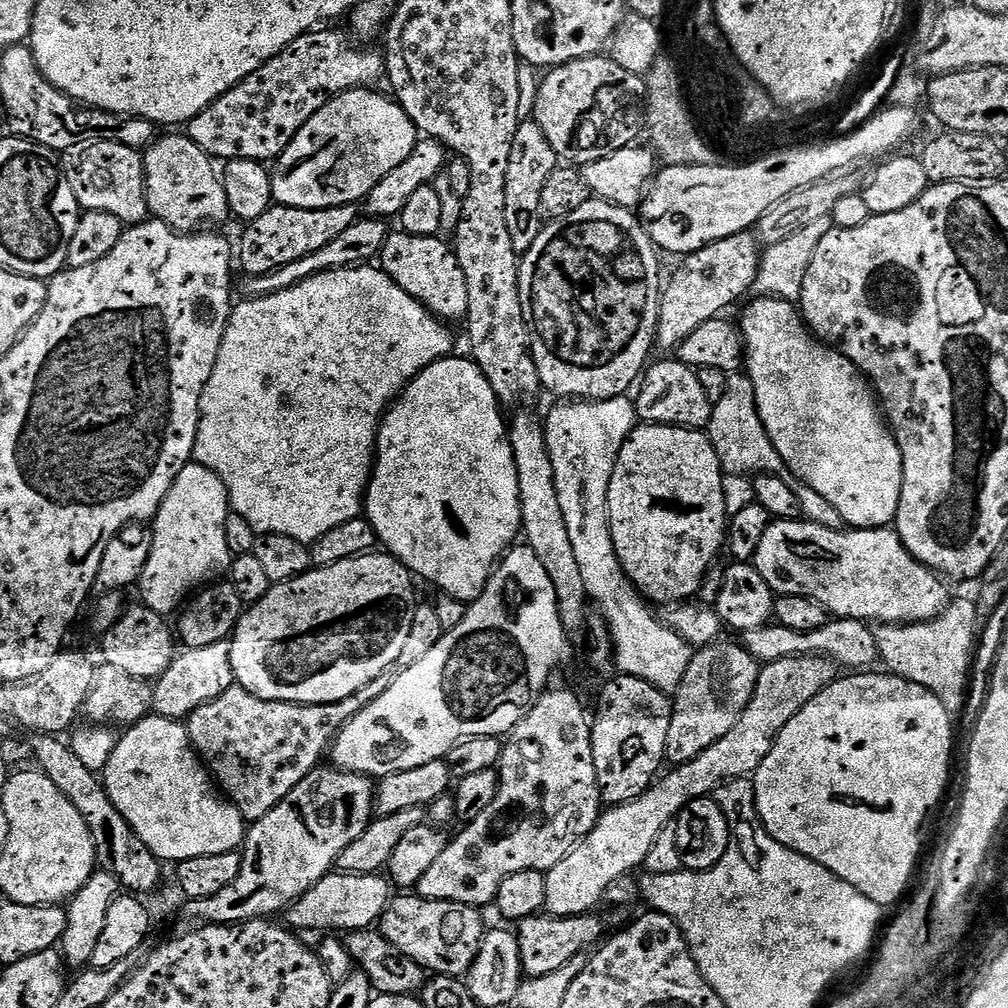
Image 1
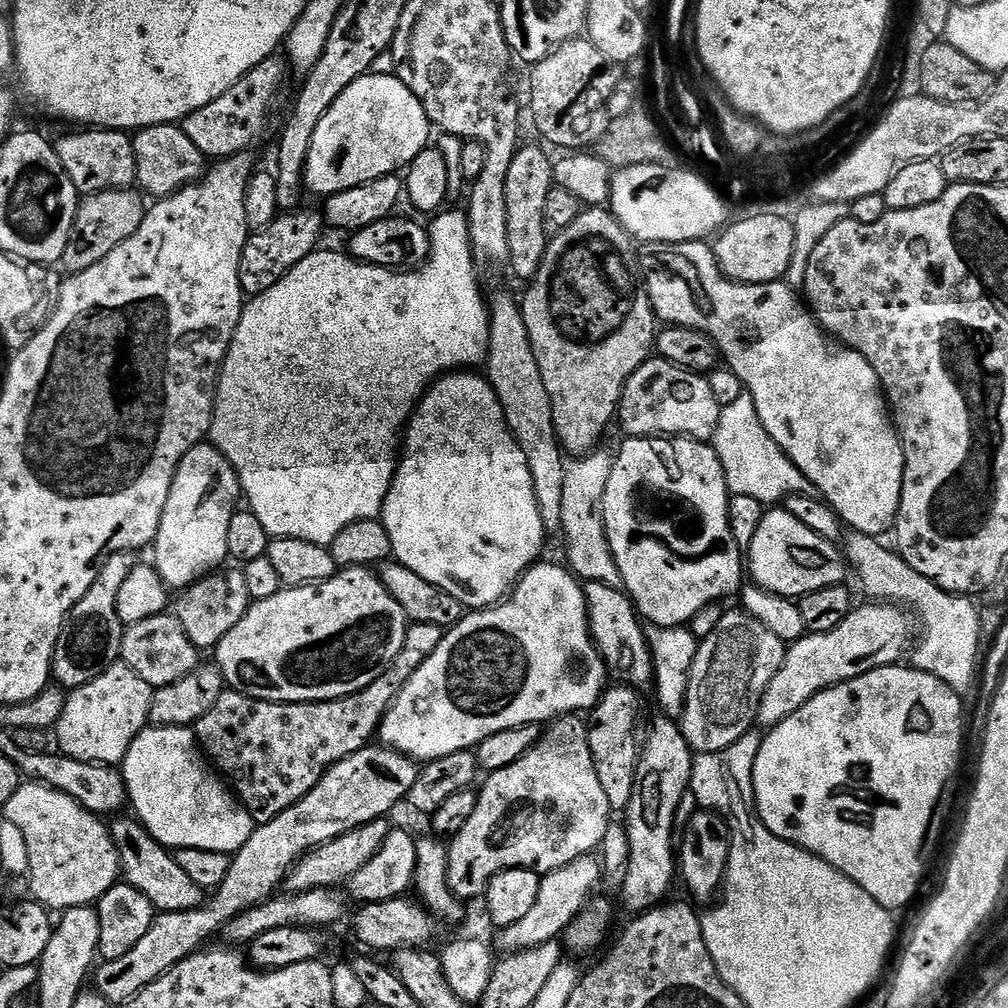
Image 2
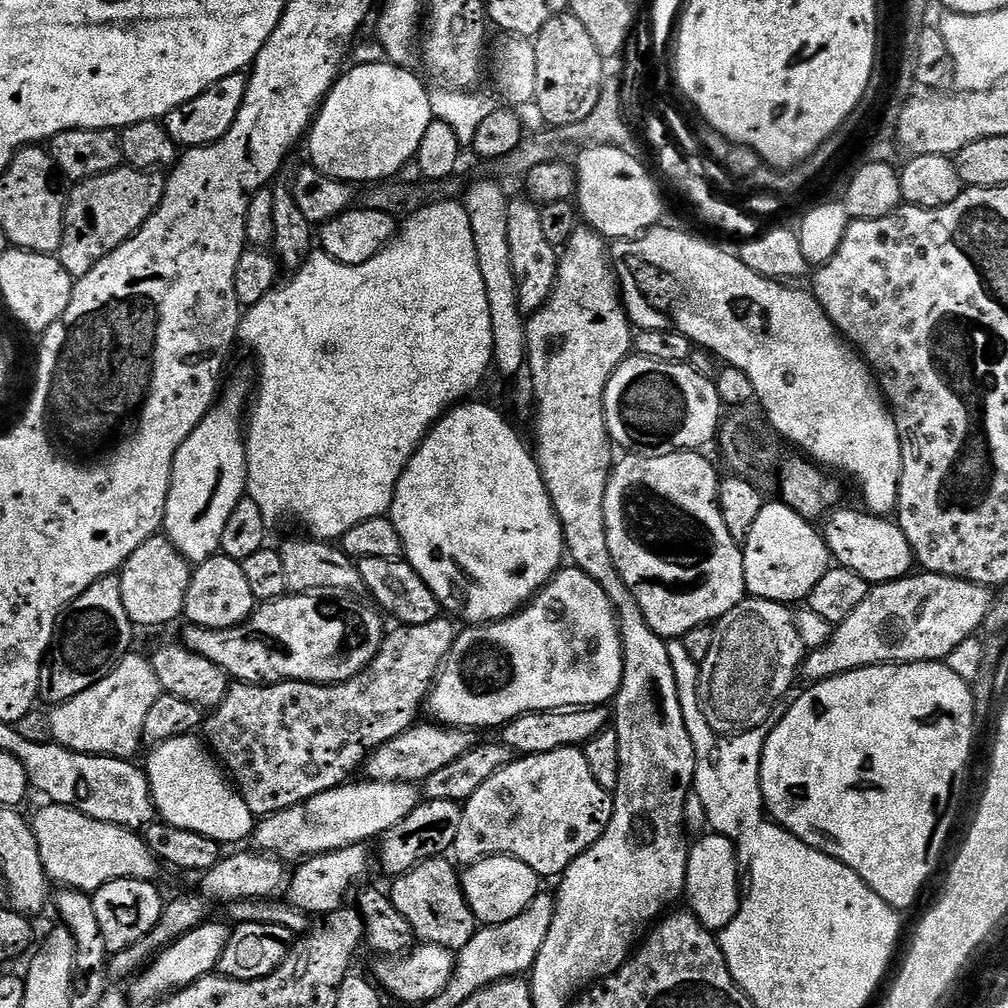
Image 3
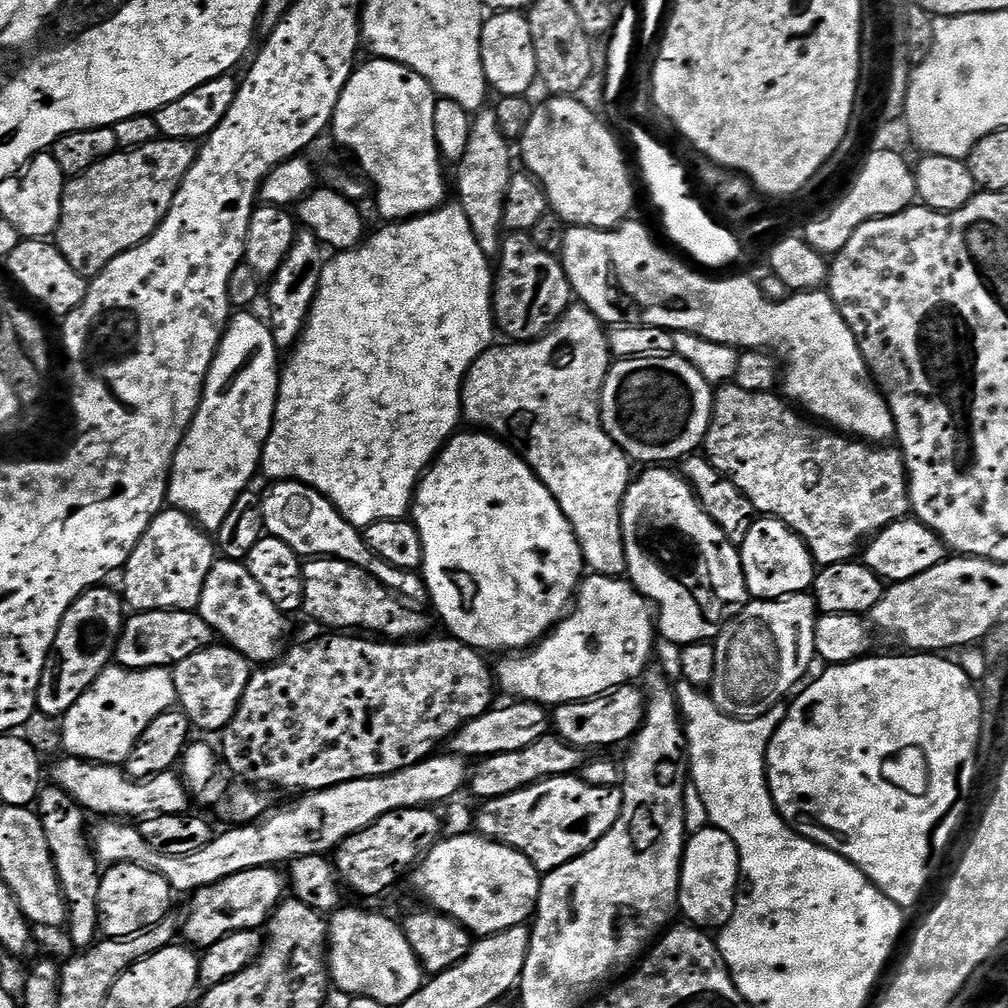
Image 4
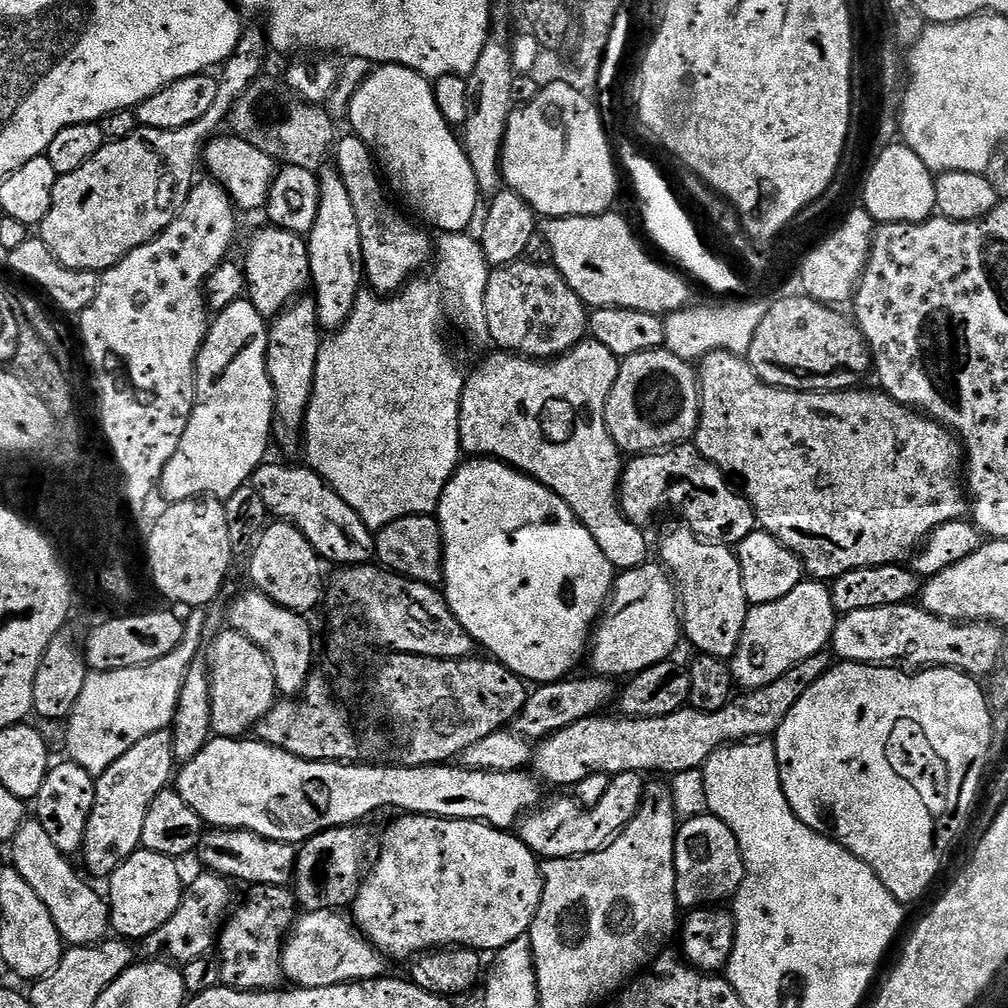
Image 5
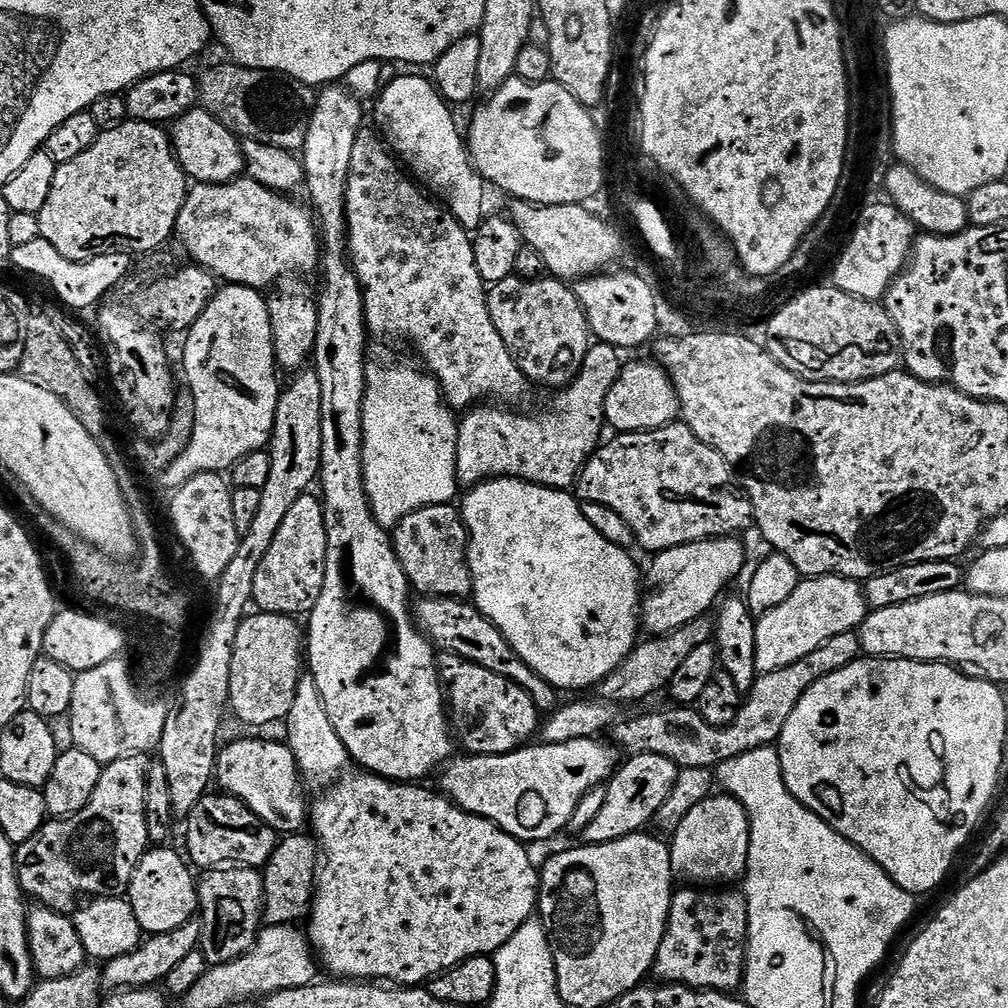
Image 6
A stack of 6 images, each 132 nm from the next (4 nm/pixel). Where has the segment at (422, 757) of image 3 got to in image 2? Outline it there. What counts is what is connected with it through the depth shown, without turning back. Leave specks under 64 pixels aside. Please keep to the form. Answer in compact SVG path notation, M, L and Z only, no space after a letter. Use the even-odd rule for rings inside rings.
M383 746L363 748L337 762L324 773L318 786L314 786L314 790L310 790L306 798L282 810L282 814L278 814L270 822L253 827L246 846L239 848L232 856L232 865L215 893L217 896L213 904L205 903L193 912L178 910L159 913L150 930L142 934L134 950L122 954L122 958L105 960L95 969L95 991L100 992L109 1005L124 1005L143 988L150 986L150 982L170 971L175 964L182 962L193 952L201 951L211 941L208 939L215 932L219 933L235 916L242 916L246 910L269 899L281 887L289 868L311 848L322 846L350 830L361 828L366 822L383 820L395 804L403 805L410 786L414 786L417 771L417 761L411 756L403 756L395 748Z

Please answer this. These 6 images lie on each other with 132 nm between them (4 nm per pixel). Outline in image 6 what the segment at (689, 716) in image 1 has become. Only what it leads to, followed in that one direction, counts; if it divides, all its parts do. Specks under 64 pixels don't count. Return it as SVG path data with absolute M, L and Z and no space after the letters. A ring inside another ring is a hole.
M819 574L801 579L794 594L790 594L782 606L768 608L768 616L756 620L754 658L757 673L782 670L782 666L790 666L790 662L806 658L806 654L830 642L830 638L859 629L869 611L863 587L857 581L847 580L844 576Z

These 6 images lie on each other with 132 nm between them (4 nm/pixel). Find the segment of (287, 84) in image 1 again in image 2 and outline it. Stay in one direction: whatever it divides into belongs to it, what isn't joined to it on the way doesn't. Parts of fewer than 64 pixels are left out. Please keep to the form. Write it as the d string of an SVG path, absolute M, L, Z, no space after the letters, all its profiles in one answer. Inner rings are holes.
M277 54L269 60L258 62L254 70L250 70L226 94L214 98L207 106L194 110L182 121L182 127L186 138L198 146L198 150L205 158L211 158L219 162L230 156L238 156L247 153L264 136L268 128L268 115L276 104L276 95L284 84L284 79L290 73L289 65L283 55Z

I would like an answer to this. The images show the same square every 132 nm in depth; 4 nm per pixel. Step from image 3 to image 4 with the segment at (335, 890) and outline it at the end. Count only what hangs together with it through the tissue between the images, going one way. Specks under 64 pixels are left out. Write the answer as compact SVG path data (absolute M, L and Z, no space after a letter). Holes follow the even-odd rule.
M275 867L242 870L242 874L230 874L230 878L214 882L214 886L191 893L192 905L188 908L188 917L185 915L182 920L183 943L193 949L203 950L226 938L226 934L247 928L263 929L286 896L285 877L276 872L279 871Z

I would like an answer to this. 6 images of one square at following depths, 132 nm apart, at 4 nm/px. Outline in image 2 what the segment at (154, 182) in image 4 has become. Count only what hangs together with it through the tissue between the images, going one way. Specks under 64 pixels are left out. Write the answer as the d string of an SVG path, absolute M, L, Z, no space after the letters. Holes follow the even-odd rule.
M127 188L83 197L76 210L74 226L70 230L70 242L66 242L66 254L62 261L63 271L71 274L90 270L90 266L94 266L94 262L102 262L102 258L106 258L110 250L118 250L118 246L122 246L122 242L126 242L126 238L130 238L130 234L134 234L138 226L142 226L146 204L140 199L142 196L139 191Z

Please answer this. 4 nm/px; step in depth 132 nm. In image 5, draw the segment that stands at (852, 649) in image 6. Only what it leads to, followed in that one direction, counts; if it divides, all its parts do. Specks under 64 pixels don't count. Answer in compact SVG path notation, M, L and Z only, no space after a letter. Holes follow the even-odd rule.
M831 651L814 654L786 670L782 678L761 688L741 691L741 696L733 695L720 712L700 712L694 707L685 706L674 714L658 718L634 718L619 714L597 714L582 718L574 722L574 726L566 726L552 736L545 736L535 745L531 771L545 785L557 784L568 790L599 772L614 777L627 772L675 774L682 770L703 769L710 754L729 742L768 738L776 733L794 702L798 702L798 698L802 698L802 694L806 694L814 682L823 678L833 664Z

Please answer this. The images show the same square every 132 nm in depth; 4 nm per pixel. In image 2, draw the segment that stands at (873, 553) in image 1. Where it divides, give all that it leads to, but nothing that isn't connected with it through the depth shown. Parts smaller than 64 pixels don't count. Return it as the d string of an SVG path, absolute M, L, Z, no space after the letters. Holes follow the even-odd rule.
M783 510L765 511L754 542L746 549L746 568L754 584L774 595L799 598L814 590L844 584L846 561L833 541L814 534L798 518Z

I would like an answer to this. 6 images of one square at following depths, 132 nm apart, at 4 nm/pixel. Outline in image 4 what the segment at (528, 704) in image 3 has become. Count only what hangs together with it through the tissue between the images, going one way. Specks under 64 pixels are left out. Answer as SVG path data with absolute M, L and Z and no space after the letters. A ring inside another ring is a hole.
M595 574L585 575L580 581L580 587L576 590L576 595L570 605L570 611L561 619L560 623L540 641L531 650L525 651L523 654L508 654L503 657L504 660L500 665L495 665L494 680L502 691L516 702L535 702L545 706L555 706L557 704L568 704L571 700L589 700L595 696L600 696L603 692L614 690L623 684L631 684L639 681L643 677L646 669L649 667L648 659L652 656L652 643L658 640L658 629L654 623L654 612L650 607L644 595L637 590L632 581L619 576L598 576Z

